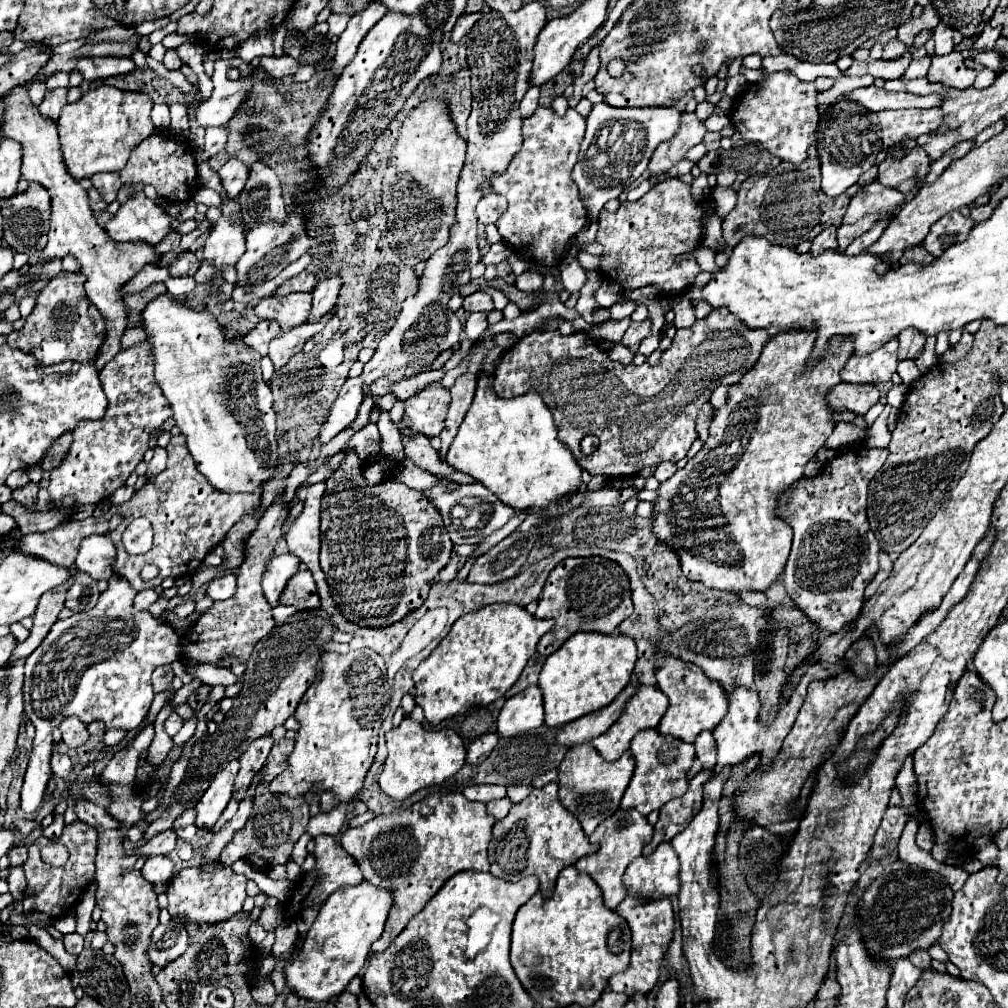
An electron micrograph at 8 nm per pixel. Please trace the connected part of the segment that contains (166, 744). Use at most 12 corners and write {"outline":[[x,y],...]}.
{"outline":[[163,706],[153,728],[155,740],[149,746],[149,762],[159,768],[173,748],[171,738],[163,730],[163,722],[171,706]]}

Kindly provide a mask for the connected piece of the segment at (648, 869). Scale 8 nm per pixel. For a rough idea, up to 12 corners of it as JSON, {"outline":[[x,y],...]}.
{"outline":[[669,842],[635,858],[623,882],[643,898],[679,892],[679,858]]}

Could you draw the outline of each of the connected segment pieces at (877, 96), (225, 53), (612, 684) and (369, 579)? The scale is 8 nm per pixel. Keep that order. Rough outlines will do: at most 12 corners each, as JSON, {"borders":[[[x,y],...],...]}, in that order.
{"borders":[[[869,86],[843,98],[855,98],[867,110],[939,108],[943,96],[885,92]],[[221,50],[213,96],[197,106],[203,128],[225,126],[251,96],[249,80],[227,80],[235,52]],[[573,634],[539,674],[547,726],[631,682],[629,636]],[[347,454],[321,570],[349,622],[423,606],[453,542],[423,492]]]}

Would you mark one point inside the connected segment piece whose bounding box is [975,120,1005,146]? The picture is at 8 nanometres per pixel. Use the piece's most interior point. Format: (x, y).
(994, 130)

